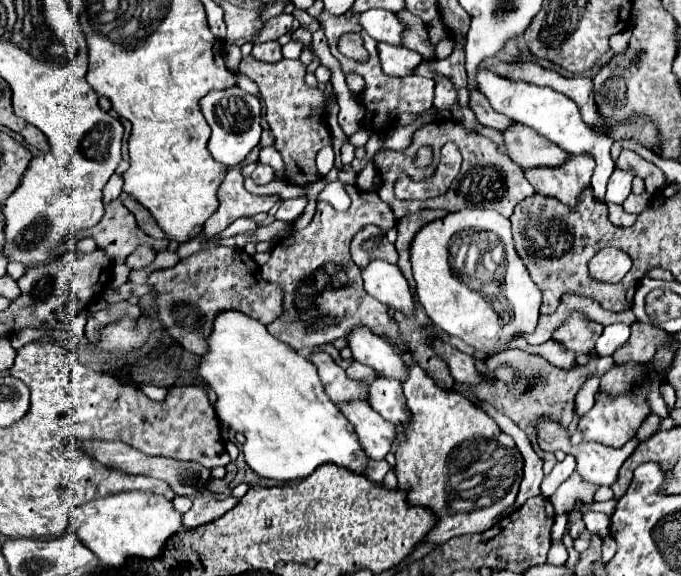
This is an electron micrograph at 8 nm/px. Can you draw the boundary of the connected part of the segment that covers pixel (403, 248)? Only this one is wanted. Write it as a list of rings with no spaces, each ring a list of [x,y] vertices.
[[[424,210],[424,212],[414,212],[414,214],[408,214],[404,218],[398,220],[396,224],[396,230],[398,230],[398,240],[396,240],[396,250],[400,254],[400,260],[398,260],[398,268],[402,270],[402,274],[406,276],[406,280],[410,282],[410,288],[414,290],[414,280],[412,280],[412,270],[410,270],[410,262],[408,262],[408,246],[414,238],[414,234],[428,222],[432,220],[438,220],[438,218],[444,218],[448,212],[444,210]]]

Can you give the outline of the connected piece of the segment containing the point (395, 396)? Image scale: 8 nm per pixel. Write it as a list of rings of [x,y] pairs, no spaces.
[[[374,378],[368,384],[368,402],[392,424],[404,424],[410,418],[406,402],[402,402],[402,384],[398,380]]]

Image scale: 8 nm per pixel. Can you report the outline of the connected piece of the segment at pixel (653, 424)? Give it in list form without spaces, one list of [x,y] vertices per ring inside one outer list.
[[[656,414],[646,416],[644,424],[640,424],[640,428],[638,428],[638,440],[646,440],[648,436],[652,436],[656,432],[656,428],[658,428],[658,422],[660,422],[660,418]]]

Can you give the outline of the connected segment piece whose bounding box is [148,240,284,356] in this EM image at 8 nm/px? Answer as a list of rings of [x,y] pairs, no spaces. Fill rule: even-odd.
[[[204,240],[202,248],[166,270],[154,270],[148,276],[156,298],[156,318],[164,330],[174,336],[188,352],[204,354],[206,336],[212,330],[212,320],[220,310],[240,310],[262,324],[270,324],[284,312],[284,292],[278,284],[264,282],[260,266],[242,248],[228,248],[212,240]]]

